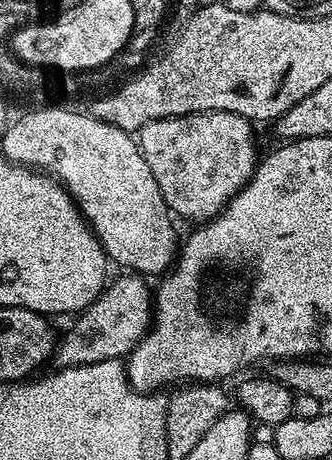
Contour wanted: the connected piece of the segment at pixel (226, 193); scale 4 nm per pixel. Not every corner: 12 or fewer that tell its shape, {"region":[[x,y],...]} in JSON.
{"region":[[202,111],[137,132],[157,189],[202,225],[257,166],[252,120]]}

